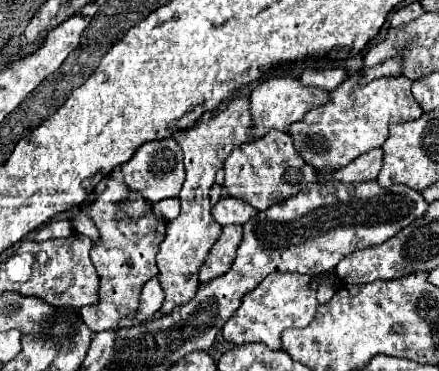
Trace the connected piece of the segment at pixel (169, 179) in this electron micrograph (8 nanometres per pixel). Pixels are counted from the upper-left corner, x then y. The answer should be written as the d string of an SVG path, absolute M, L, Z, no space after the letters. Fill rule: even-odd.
M168 137L162 141L150 141L144 143L134 157L122 165L124 181L132 191L138 191L148 203L158 203L168 197L176 197L184 183L184 163L182 163L182 149L180 145Z

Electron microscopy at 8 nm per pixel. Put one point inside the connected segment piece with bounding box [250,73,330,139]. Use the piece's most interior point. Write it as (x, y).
(276, 103)

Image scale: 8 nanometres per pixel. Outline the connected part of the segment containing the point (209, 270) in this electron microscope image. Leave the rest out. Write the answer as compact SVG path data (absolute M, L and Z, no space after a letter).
M240 225L222 229L220 239L214 243L214 247L210 249L210 253L206 255L206 259L200 267L200 275L198 275L200 283L206 283L206 281L230 271L240 241L242 241L242 227Z

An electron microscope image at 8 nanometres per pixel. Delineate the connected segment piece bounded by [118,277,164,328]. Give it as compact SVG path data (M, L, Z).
M150 279L144 289L142 289L142 295L140 295L140 305L138 305L138 311L134 317L126 317L122 319L118 328L132 327L132 325L140 325L148 319L154 317L154 313L160 309L162 305L162 299L164 299L164 291L158 283L158 279Z

